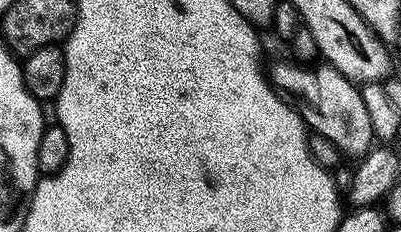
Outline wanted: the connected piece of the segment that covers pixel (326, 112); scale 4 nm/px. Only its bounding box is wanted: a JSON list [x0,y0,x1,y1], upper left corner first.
[271,59,374,159]

